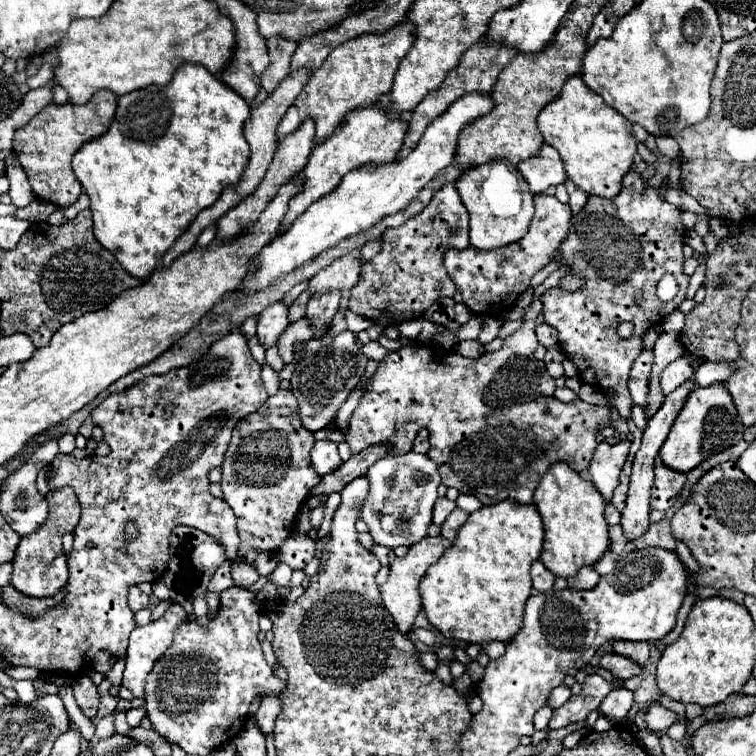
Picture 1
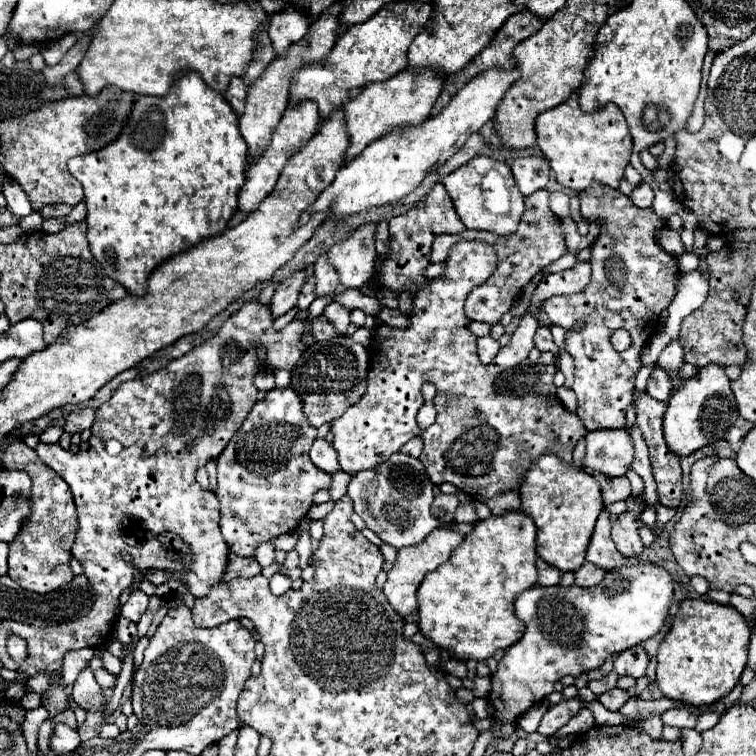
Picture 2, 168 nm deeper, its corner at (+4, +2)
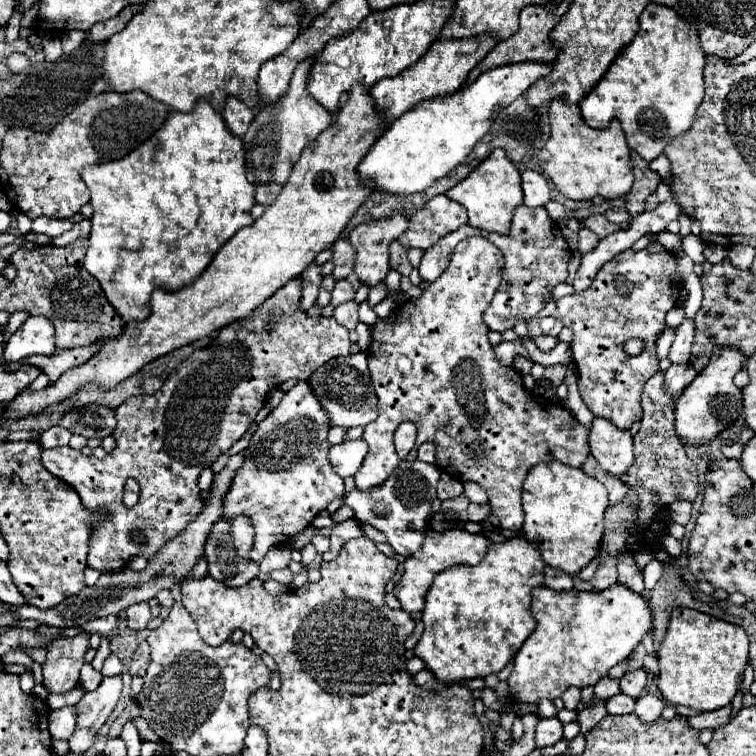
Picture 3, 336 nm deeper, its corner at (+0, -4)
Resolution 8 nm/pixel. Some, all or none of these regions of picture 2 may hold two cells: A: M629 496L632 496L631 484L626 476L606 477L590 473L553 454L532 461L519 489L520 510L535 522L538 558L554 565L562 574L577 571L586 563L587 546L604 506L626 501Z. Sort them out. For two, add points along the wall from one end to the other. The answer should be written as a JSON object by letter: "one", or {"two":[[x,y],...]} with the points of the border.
{"A":{"two":[[595,473],[594,475],[599,483],[600,497],[604,505]]}}

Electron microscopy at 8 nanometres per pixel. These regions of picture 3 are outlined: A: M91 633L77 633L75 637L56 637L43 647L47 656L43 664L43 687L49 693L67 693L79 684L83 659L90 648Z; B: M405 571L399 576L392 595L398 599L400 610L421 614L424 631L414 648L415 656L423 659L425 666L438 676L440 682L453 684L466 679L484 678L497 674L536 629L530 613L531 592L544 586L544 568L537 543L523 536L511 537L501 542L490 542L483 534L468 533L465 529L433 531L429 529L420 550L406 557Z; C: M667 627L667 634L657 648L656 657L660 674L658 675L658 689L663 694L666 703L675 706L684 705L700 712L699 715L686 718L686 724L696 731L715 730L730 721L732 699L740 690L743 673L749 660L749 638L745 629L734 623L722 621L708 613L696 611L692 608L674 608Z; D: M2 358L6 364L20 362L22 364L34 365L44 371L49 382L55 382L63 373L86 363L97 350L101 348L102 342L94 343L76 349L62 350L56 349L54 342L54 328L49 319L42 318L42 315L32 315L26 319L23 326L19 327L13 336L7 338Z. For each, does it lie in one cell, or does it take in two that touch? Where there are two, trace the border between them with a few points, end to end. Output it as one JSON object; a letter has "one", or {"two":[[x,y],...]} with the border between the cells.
{"A":"one","B":{"two":[[490,542],[476,564],[460,563],[450,566],[433,578],[426,591],[421,614]]},"C":{"two":[[728,706],[720,706],[713,710],[700,712]]},"D":{"two":[[56,349],[50,356],[35,354],[28,356],[20,362]]}}

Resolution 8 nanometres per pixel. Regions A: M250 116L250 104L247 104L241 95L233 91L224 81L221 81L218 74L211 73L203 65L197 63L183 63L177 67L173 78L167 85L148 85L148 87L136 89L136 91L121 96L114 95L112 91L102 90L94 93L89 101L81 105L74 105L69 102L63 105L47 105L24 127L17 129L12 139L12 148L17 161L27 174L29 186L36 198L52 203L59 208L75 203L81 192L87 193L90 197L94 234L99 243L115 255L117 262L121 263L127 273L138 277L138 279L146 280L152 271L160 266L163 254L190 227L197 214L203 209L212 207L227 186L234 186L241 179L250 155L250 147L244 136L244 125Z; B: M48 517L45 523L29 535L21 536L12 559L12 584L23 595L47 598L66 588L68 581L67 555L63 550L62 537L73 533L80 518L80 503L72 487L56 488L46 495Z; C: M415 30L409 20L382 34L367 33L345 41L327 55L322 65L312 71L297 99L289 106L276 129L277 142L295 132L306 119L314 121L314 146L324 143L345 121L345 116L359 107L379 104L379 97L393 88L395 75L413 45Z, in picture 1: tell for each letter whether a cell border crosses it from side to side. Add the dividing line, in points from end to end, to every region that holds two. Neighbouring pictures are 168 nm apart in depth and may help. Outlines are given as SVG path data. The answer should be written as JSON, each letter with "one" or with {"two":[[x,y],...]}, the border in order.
{"A":{"two":[[118,96],[114,114],[106,130],[88,139],[71,157],[72,171],[84,191]]},"B":"one","C":"one"}

